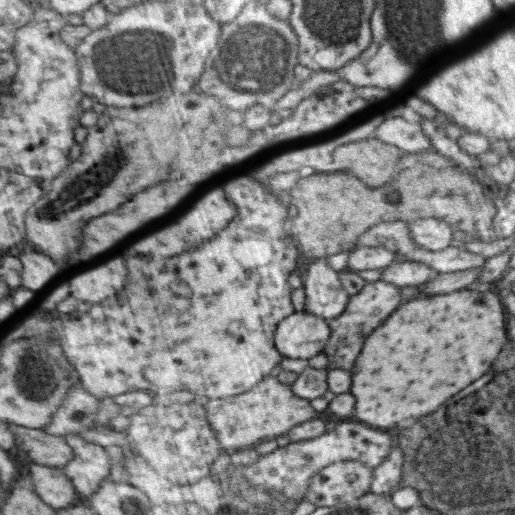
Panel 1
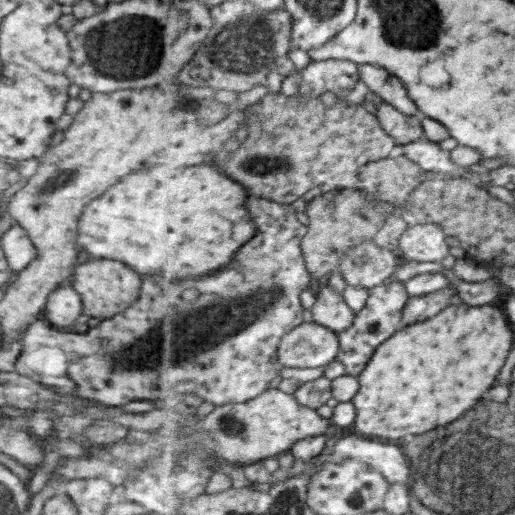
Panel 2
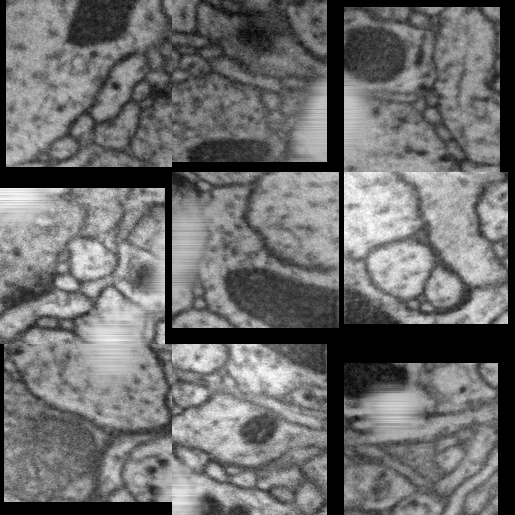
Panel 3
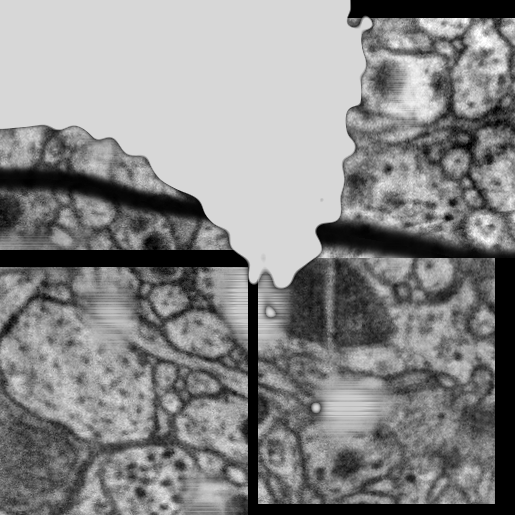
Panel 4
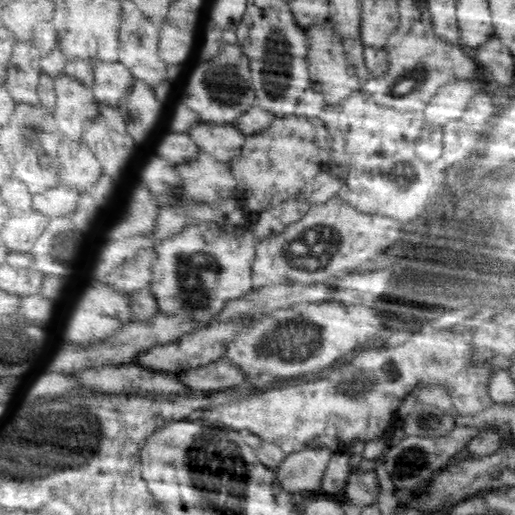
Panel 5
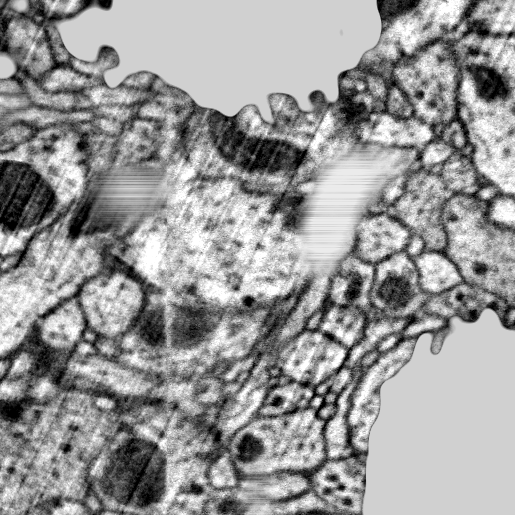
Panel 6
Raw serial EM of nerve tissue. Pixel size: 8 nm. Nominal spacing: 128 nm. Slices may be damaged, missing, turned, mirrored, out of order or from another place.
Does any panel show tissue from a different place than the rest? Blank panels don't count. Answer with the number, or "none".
5

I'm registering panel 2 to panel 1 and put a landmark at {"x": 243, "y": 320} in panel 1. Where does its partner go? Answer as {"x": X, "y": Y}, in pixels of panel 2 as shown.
{"x": 250, "y": 331}

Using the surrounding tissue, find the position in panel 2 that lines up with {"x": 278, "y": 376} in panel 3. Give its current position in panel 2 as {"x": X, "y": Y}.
{"x": 219, "y": 375}

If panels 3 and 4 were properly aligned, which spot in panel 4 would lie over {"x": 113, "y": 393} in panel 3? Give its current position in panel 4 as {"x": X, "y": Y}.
{"x": 101, "y": 399}

